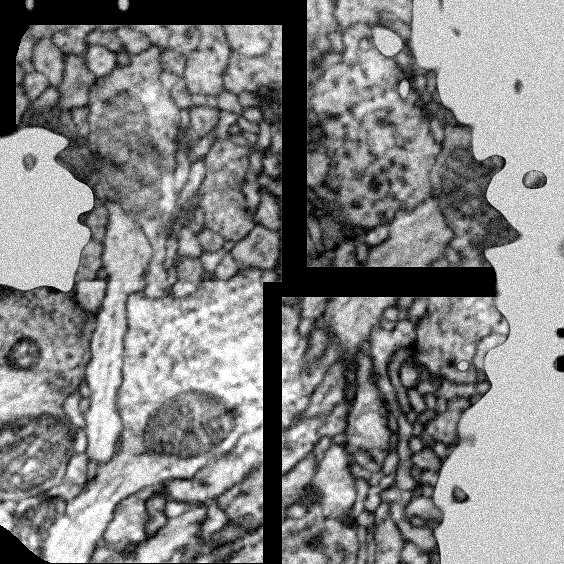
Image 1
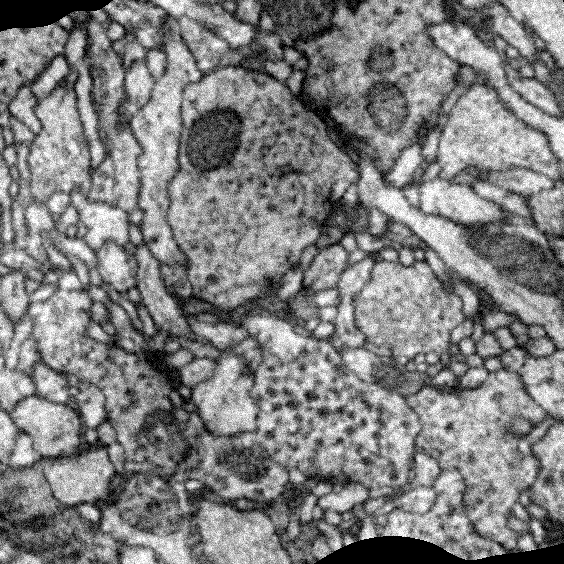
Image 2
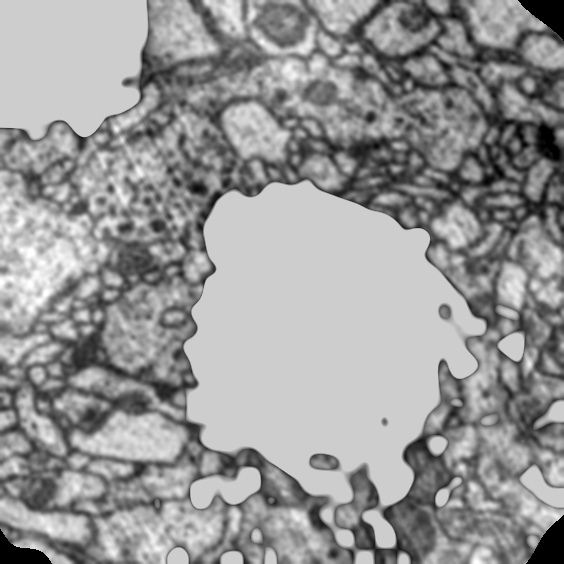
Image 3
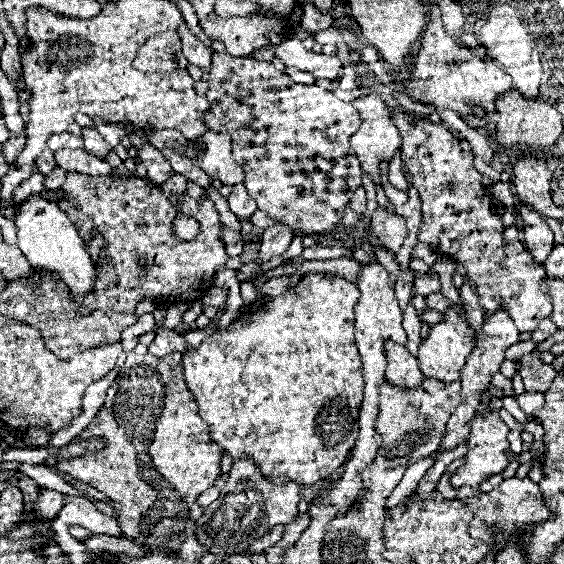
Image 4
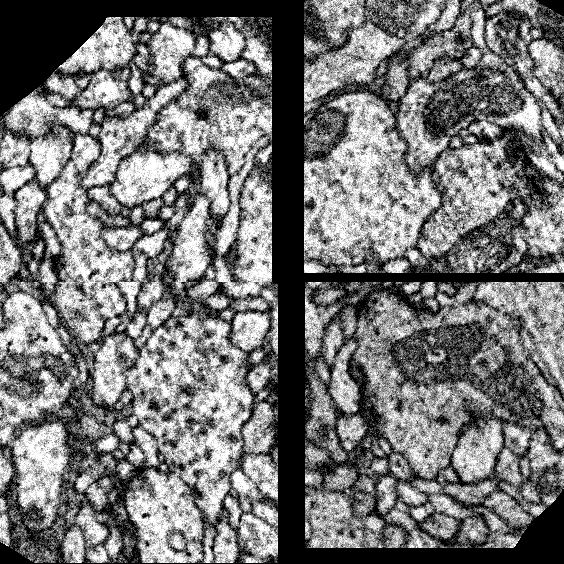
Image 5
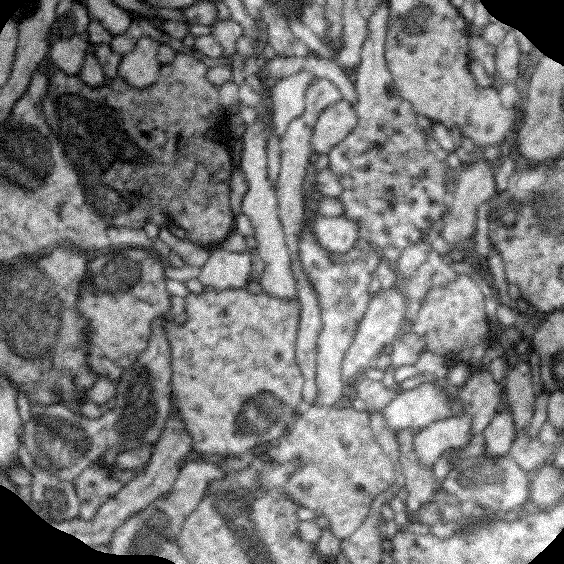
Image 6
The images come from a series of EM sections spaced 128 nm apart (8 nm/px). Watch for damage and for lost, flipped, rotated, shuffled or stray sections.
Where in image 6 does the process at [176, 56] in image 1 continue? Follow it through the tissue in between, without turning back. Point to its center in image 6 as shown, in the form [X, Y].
[218, 76]

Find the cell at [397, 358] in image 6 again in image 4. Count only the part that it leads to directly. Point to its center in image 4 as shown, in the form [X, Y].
[406, 278]

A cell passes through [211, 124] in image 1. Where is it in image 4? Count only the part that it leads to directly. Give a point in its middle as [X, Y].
[93, 142]

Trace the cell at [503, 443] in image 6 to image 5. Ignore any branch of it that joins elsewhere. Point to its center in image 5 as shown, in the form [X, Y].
[49, 155]

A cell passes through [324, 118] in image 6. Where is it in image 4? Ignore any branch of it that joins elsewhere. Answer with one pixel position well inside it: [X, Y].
[213, 152]

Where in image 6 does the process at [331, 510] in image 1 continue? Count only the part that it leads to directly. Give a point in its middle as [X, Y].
[418, 409]

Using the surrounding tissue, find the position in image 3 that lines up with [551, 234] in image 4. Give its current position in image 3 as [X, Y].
[429, 52]

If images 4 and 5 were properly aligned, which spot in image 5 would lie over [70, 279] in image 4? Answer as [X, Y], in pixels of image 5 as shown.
[482, 382]

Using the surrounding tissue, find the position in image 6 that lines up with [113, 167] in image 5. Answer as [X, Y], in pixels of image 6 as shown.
[423, 433]

